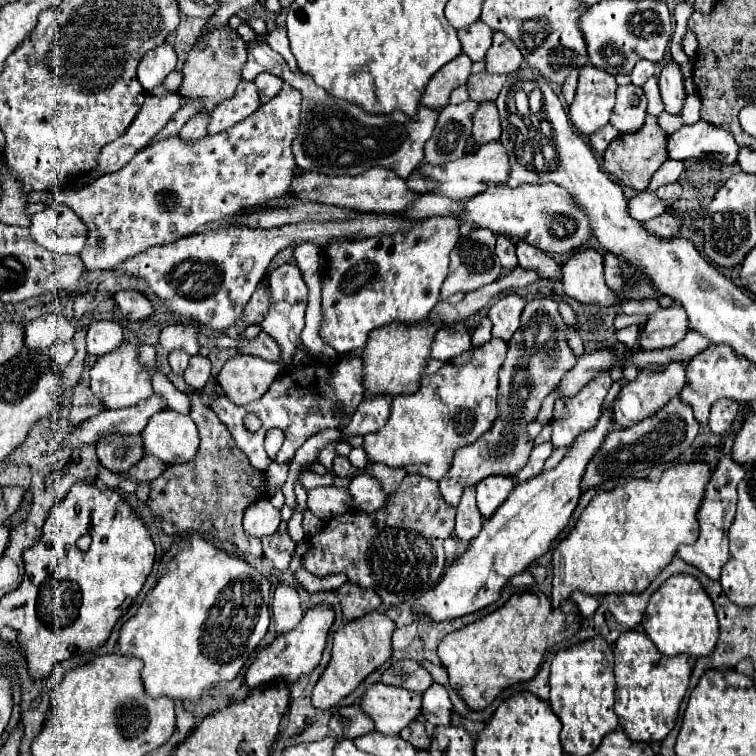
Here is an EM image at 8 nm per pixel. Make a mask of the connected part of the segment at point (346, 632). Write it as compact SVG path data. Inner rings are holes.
M368 612L364 618L356 618L348 624L344 624L336 634L332 642L332 658L326 666L324 674L316 682L312 690L312 704L316 708L330 708L338 704L344 696L348 696L372 670L380 668L390 656L392 656L392 642L390 636L394 632L396 624L386 614L380 612Z

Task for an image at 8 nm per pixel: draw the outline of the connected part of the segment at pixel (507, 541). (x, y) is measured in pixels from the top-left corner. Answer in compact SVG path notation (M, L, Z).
M604 408L596 426L576 436L574 444L568 448L568 454L556 468L534 476L528 482L516 484L508 500L496 510L492 518L484 522L480 534L470 542L470 548L454 560L442 582L414 602L414 612L424 614L430 620L452 620L496 602L508 578L520 574L526 566L544 556L550 548L550 542L566 528L582 494L580 484L586 466L602 448L612 428L612 408Z

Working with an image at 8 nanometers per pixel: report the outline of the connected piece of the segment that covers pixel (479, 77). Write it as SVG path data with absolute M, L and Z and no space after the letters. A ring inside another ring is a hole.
M480 72L480 74L472 74L468 78L468 94L470 100L478 100L478 102L488 102L488 100L496 100L502 86L506 82L506 76L500 74L488 74L488 72Z

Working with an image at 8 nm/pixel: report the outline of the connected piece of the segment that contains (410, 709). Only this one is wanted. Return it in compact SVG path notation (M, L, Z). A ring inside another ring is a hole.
M370 684L358 706L374 722L376 732L398 734L408 722L418 718L420 694L396 686Z

